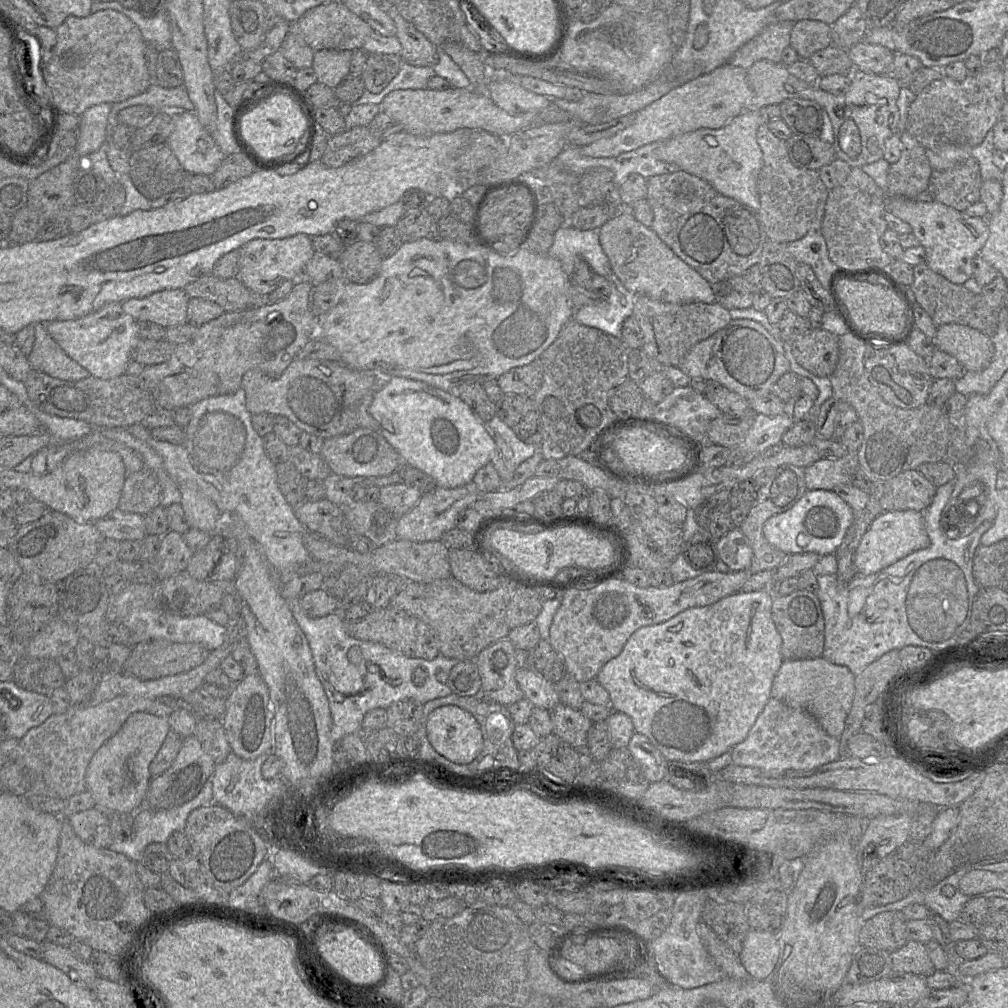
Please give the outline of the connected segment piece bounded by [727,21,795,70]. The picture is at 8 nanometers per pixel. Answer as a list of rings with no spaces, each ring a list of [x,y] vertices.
[[[795,22],[769,23],[758,35],[740,47],[728,63],[748,70],[760,60],[782,63],[782,53],[791,46],[791,31]]]

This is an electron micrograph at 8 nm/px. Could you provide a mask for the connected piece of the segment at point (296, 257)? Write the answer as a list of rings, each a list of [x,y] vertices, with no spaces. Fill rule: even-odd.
[[[297,234],[284,239],[254,239],[237,249],[239,271],[237,278],[253,293],[266,297],[285,281],[296,281],[303,277],[307,262],[315,251],[311,238]]]

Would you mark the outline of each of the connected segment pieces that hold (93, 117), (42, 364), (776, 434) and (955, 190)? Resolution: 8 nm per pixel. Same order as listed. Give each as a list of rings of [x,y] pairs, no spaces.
[[[113,104],[91,106],[80,116],[76,151],[81,157],[87,157],[106,143],[108,116]]]
[[[46,324],[34,325],[35,343],[28,355],[31,368],[51,377],[65,381],[79,381],[90,373],[69,357],[49,335]]]
[[[755,414],[743,442],[731,449],[734,457],[748,453],[760,454],[774,445],[782,444],[782,436],[795,422],[785,414],[776,416]]]
[[[972,156],[947,170],[933,170],[931,172],[928,192],[933,201],[940,202],[963,212],[966,208],[980,200],[980,187],[982,183],[979,164]]]

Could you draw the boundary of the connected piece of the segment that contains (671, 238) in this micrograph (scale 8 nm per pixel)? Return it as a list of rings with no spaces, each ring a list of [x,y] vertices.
[[[683,170],[674,173],[667,173],[656,175],[650,178],[647,178],[647,196],[651,209],[653,211],[653,221],[652,226],[650,227],[658,237],[687,265],[693,268],[698,272],[705,280],[710,284],[714,284],[726,278],[733,276],[744,275],[745,272],[754,264],[758,264],[760,260],[760,255],[762,253],[763,247],[767,242],[768,238],[764,231],[764,226],[760,219],[758,210],[755,210],[745,204],[742,204],[730,197],[724,196],[717,192],[707,181],[687,173]]]

